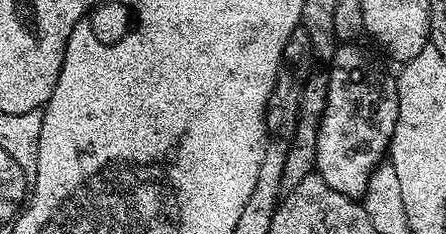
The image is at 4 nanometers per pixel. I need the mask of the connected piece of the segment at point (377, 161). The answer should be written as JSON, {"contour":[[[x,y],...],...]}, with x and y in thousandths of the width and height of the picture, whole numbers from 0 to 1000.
{"contour":[[[762,184],[731,295],[729,487],[711,556],[704,709],[711,748],[747,812],[789,846],[812,842],[843,714],[861,697],[895,483],[895,380],[881,325],[839,274],[800,192]]]}

